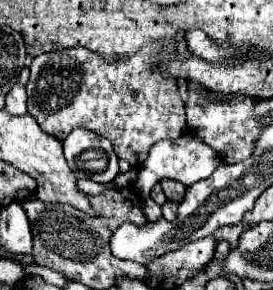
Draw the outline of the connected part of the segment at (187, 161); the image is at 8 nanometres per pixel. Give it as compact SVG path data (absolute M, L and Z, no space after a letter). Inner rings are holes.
M187 133L187 135L181 135L179 139L173 139L173 141L167 139L167 141L155 143L155 147L151 149L149 157L143 163L143 169L139 171L135 187L141 193L141 197L147 199L149 191L153 189L153 185L159 183L165 177L167 179L175 179L175 181L179 181L179 183L183 183L183 185L189 187L189 185L193 185L197 181L207 179L215 171L215 167L219 167L219 165L221 165L219 155L209 145L205 145L199 137Z

